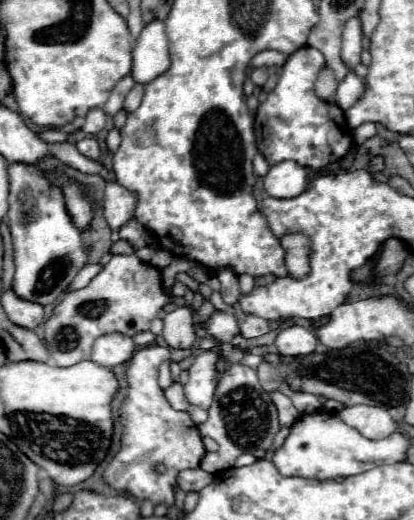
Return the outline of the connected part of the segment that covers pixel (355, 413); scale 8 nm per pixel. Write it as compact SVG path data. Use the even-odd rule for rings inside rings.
M347 406L337 412L337 416L369 440L387 438L397 430L397 424L391 420L391 416L375 406Z

